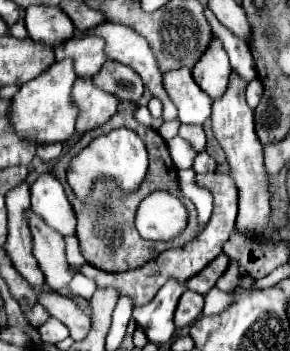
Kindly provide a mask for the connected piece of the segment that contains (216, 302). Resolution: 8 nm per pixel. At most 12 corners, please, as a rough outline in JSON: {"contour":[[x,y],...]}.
{"contour":[[214,289],[206,295],[202,315],[220,315],[238,293]]}

